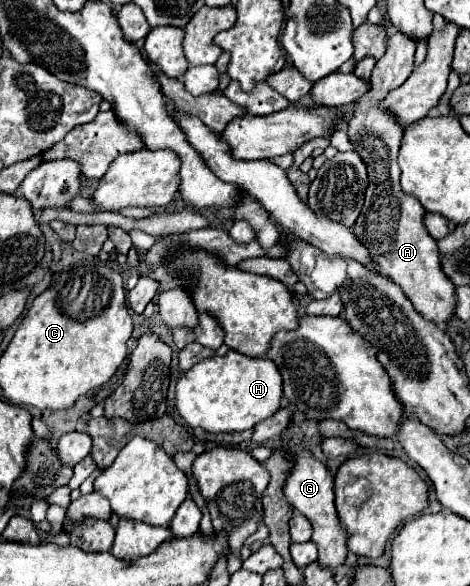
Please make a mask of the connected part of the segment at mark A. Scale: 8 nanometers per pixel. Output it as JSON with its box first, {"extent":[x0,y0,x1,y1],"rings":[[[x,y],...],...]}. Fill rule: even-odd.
{"extent":[346,32,454,324],"rings":[[[394,32],[388,38],[386,54],[376,62],[372,78],[370,78],[370,92],[352,104],[354,116],[346,126],[348,138],[354,150],[362,156],[366,170],[368,170],[368,190],[364,208],[352,226],[354,236],[362,246],[368,248],[374,268],[394,280],[404,294],[410,298],[414,308],[426,318],[436,324],[448,322],[454,316],[454,284],[446,280],[446,274],[440,266],[440,252],[436,240],[426,232],[426,210],[418,200],[410,194],[402,192],[400,188],[400,168],[396,164],[396,156],[400,150],[400,142],[404,136],[404,128],[398,124],[394,114],[388,114],[380,108],[382,100],[404,80],[412,74],[416,44],[412,38]]]}

